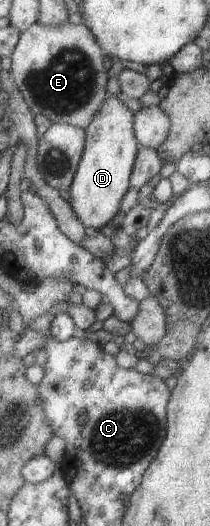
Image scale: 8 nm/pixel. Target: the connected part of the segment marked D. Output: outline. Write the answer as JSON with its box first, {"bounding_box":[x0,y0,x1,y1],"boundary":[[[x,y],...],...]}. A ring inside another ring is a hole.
{"bounding_box":[68,95,139,230],"boundary":[[[108,95],[84,129],[84,153],[81,154],[71,186],[68,204],[83,227],[100,230],[119,210],[139,148],[134,138],[134,113],[119,96]]]}

